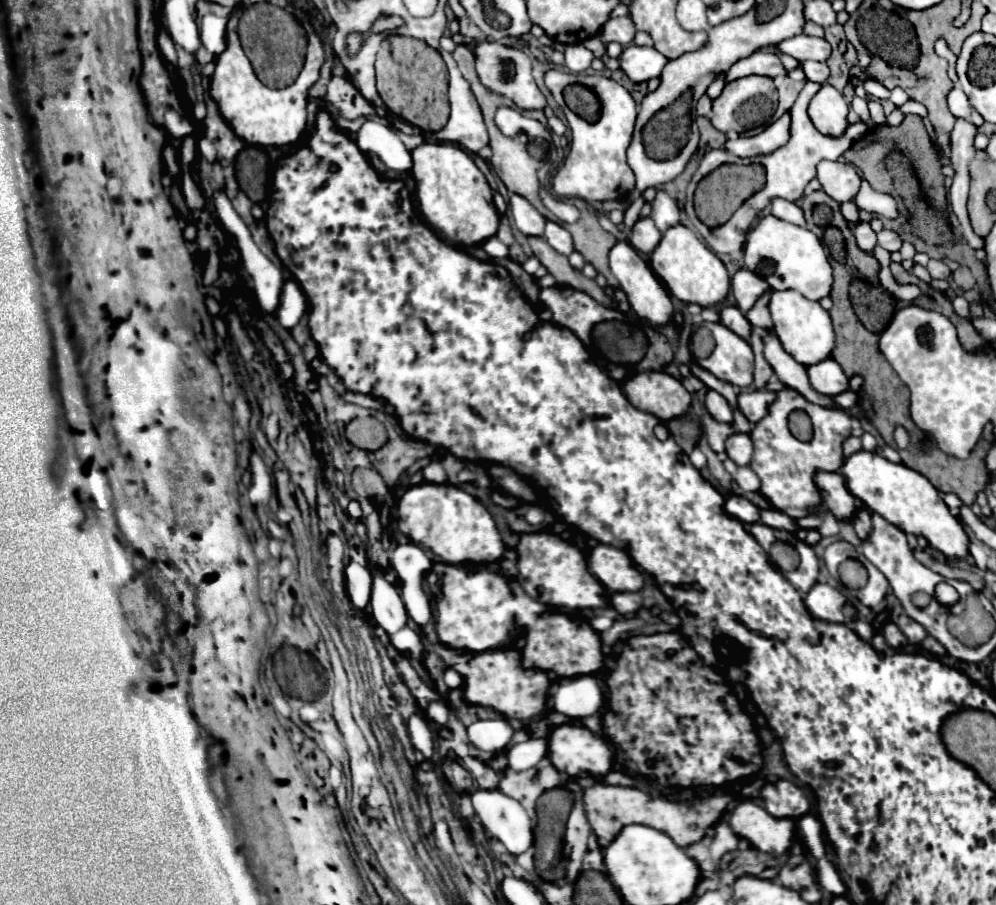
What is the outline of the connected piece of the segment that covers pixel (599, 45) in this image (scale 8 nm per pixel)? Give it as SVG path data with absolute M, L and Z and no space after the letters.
M596 36L584 40L582 44L590 51L594 52L596 58L601 58L606 52L605 46Z

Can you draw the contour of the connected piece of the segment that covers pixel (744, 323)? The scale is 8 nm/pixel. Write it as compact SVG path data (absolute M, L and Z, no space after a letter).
M722 306L720 308L720 322L728 326L732 332L736 332L740 338L748 340L750 336L750 324L746 316L736 306Z

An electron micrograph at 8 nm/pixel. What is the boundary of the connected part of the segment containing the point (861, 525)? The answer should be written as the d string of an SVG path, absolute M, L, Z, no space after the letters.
M858 506L856 514L854 514L854 518L852 518L852 526L854 526L856 534L864 540L864 538L868 536L870 528L872 528L872 522L870 522L870 512L868 512L866 508L860 508L860 506Z

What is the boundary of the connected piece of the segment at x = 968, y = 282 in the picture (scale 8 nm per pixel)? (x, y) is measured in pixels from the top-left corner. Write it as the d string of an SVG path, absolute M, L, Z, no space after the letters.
M966 266L956 268L956 270L952 272L952 278L954 278L954 282L956 282L962 290L970 290L970 288L976 286L976 280L974 280L972 272L970 272Z

